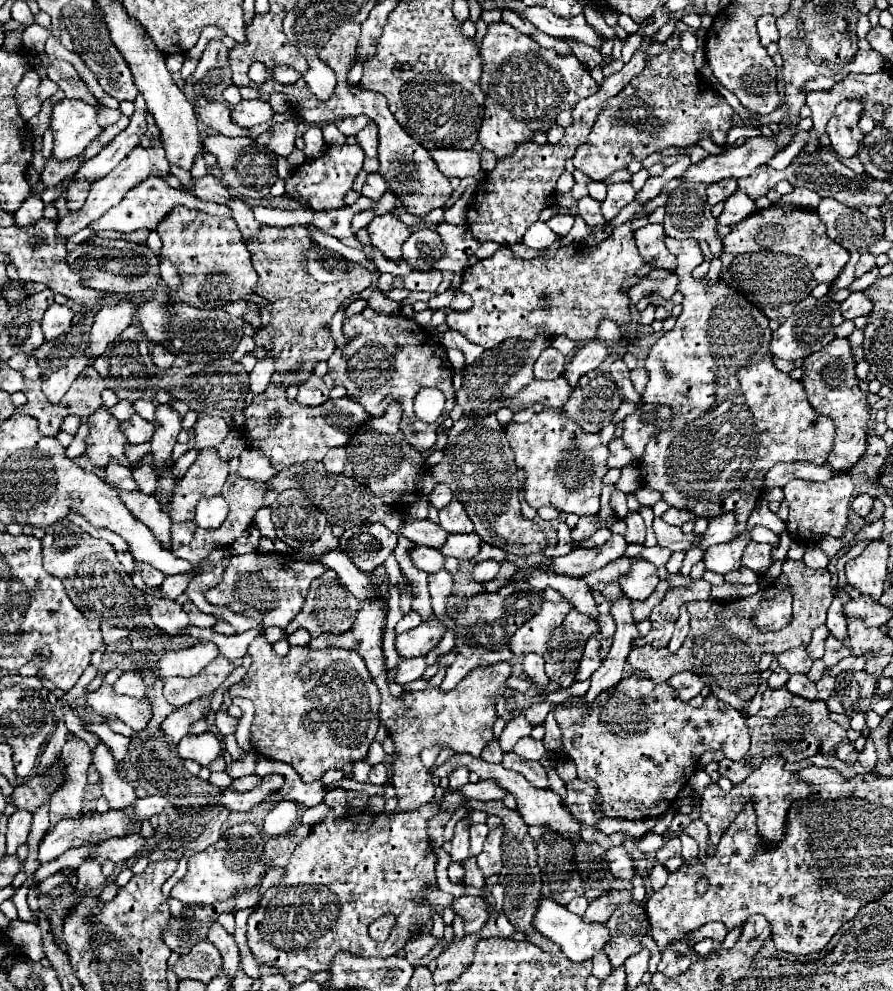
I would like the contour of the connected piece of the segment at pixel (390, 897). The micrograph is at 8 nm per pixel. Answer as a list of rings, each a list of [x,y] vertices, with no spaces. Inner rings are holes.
[[[427,803],[423,805],[423,809],[417,809],[415,813],[397,813],[397,815],[391,815],[391,813],[381,813],[381,815],[371,815],[369,811],[363,811],[355,814],[350,814],[341,819],[341,821],[335,821],[333,817],[333,811],[329,811],[329,815],[311,829],[311,833],[307,835],[307,839],[303,839],[297,849],[293,851],[289,863],[285,865],[285,873],[281,877],[281,881],[275,885],[275,887],[269,887],[263,895],[263,899],[259,901],[259,905],[253,909],[253,913],[249,915],[247,919],[247,945],[251,949],[251,953],[255,955],[255,961],[259,965],[269,965],[269,967],[277,967],[277,969],[287,969],[287,971],[297,971],[299,967],[305,967],[313,973],[317,971],[327,971],[331,967],[331,961],[335,957],[337,951],[347,951],[351,955],[357,955],[357,957],[389,957],[389,955],[395,955],[399,949],[405,947],[405,943],[421,933],[425,935],[431,935],[431,929],[433,929],[433,909],[431,905],[427,903],[427,899],[423,897],[423,889],[425,887],[437,887],[437,881],[435,881],[435,863],[437,863],[437,857],[431,857],[431,845],[429,845],[429,839],[427,839],[427,821],[437,815],[439,807],[433,805],[433,803]],[[421,897],[421,903],[417,903],[415,899]],[[385,913],[393,913],[397,917],[397,923],[389,935],[389,939],[385,943],[377,943],[369,937],[367,933],[367,927],[373,923],[375,917],[381,917]]]

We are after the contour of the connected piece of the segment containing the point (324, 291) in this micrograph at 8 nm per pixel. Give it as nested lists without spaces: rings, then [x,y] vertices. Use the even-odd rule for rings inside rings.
[[[261,225],[257,235],[243,241],[251,253],[251,263],[259,275],[253,293],[271,303],[271,319],[267,325],[255,331],[253,341],[257,347],[263,347],[267,351],[265,357],[275,359],[275,373],[297,373],[297,381],[271,381],[273,385],[301,385],[313,375],[315,365],[319,361],[327,361],[335,351],[329,323],[345,297],[349,297],[351,293],[361,293],[371,285],[371,273],[365,271],[363,265],[351,263],[343,281],[315,283],[315,279],[307,273],[307,261],[315,241],[303,225]],[[289,315],[293,315],[297,323],[289,323]]]

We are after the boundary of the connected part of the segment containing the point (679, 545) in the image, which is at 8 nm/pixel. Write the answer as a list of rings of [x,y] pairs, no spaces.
[[[659,517],[653,519],[653,531],[655,531],[655,537],[657,537],[657,545],[667,547],[671,551],[687,551],[691,547],[691,541],[695,539],[693,533],[685,535],[679,527],[667,525]]]

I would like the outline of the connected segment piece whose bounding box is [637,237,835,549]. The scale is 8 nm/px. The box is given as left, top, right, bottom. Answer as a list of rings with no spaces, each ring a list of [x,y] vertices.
[[[665,237],[665,245],[677,257],[675,273],[679,275],[683,313],[677,317],[675,327],[653,345],[645,361],[649,383],[641,395],[641,401],[669,407],[673,411],[673,421],[667,431],[653,435],[647,443],[647,449],[637,463],[641,483],[647,489],[659,491],[669,507],[691,511],[697,519],[713,519],[723,513],[735,513],[735,537],[749,533],[753,541],[769,543],[777,549],[779,537],[775,533],[765,527],[747,529],[747,519],[763,493],[763,479],[779,461],[809,461],[815,465],[825,465],[835,437],[835,425],[829,417],[819,417],[813,413],[801,381],[795,381],[787,373],[775,369],[773,357],[767,353],[767,341],[771,341],[769,319],[721,279],[707,287],[705,281],[695,281],[691,277],[691,271],[703,261],[699,243],[695,239],[679,241]]]

